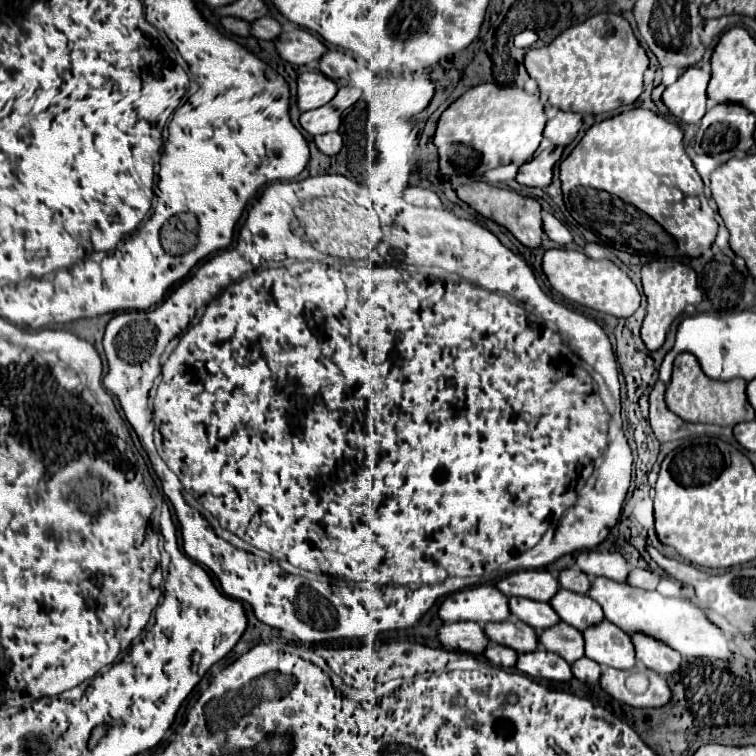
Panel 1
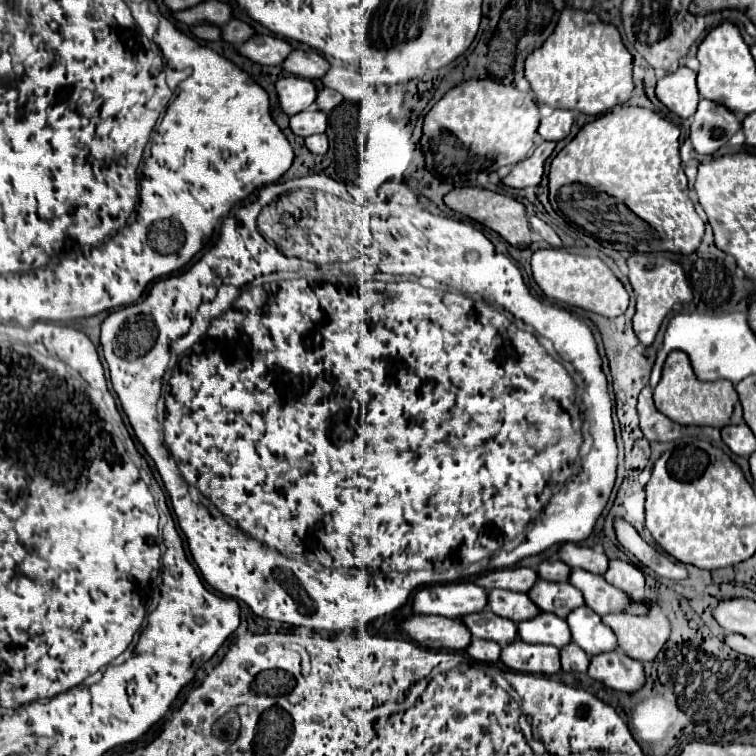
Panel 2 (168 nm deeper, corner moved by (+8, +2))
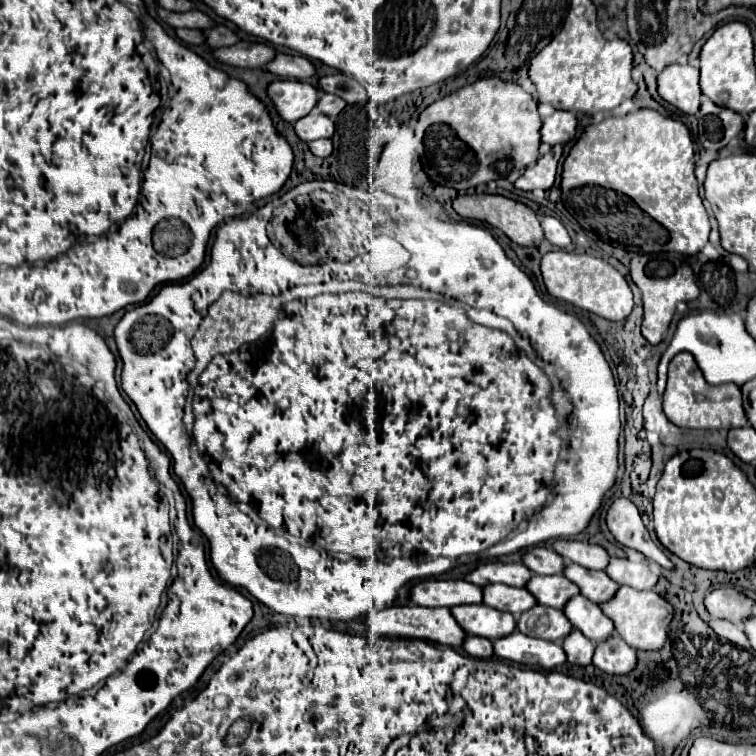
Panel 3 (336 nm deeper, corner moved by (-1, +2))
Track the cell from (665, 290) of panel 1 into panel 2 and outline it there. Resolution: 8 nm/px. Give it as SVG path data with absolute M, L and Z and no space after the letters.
M631 254L627 258L627 266L629 266L629 282L631 282L635 298L637 298L633 330L643 346L651 346L655 340L655 334L661 328L663 318L671 312L673 304L675 302L691 302L693 292L687 284L683 268L677 262L673 262L661 254Z

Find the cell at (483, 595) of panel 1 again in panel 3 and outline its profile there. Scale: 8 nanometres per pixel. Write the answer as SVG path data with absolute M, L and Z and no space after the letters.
M424 580L412 588L412 602L426 608L482 604L482 588L466 580Z

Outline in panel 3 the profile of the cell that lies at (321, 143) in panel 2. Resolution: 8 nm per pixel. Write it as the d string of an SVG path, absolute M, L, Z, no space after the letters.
M328 138L308 142L308 146L310 146L310 150L312 150L316 156L320 156L320 158L326 158L326 156L332 154L332 140L328 140Z

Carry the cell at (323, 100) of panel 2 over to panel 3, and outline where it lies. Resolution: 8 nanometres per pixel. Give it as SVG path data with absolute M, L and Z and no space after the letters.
M322 94L322 98L318 100L318 110L330 118L336 118L344 106L346 102L336 94Z

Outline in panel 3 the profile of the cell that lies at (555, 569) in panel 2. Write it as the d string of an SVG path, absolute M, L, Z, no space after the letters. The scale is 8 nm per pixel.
M536 546L528 550L522 558L522 562L534 572L534 574L562 574L566 568L566 562L560 554L556 554L550 548Z

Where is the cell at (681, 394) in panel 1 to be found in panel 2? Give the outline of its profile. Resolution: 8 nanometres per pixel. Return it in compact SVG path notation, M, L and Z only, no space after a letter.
M677 350L671 352L663 364L663 376L661 376L661 382L657 384L657 388L653 390L653 400L655 400L657 410L677 424L715 426L715 428L723 428L723 426L731 424L735 406L739 404L737 392L729 380L699 382L693 374L687 354L677 352Z

